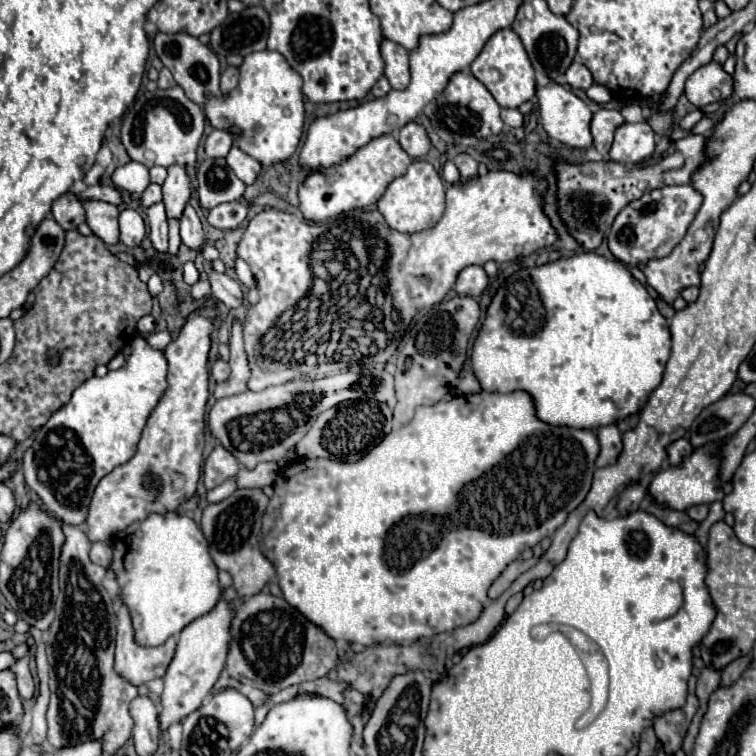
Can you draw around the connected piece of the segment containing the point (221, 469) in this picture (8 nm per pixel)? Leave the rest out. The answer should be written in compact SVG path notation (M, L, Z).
M215 446L215 450L209 454L209 458L205 460L205 466L203 466L205 490L213 490L215 486L233 478L237 472L239 472L237 460L233 456L229 456L229 452L225 452L225 448Z

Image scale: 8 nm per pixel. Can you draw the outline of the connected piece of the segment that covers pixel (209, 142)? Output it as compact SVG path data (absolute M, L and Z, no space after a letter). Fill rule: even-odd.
M213 130L205 140L205 154L207 158L225 158L231 150L231 136L221 130Z

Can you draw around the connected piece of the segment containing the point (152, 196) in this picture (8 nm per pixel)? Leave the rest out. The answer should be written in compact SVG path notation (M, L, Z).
M149 184L147 190L141 196L141 206L143 208L149 208L149 206L157 204L159 200L161 200L161 186L159 184Z

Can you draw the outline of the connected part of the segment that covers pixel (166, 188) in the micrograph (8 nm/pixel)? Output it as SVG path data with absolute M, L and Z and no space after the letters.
M167 168L169 176L163 182L163 204L167 218L177 218L181 220L185 206L189 204L191 198L191 188L189 188L189 178L185 176L185 168Z

